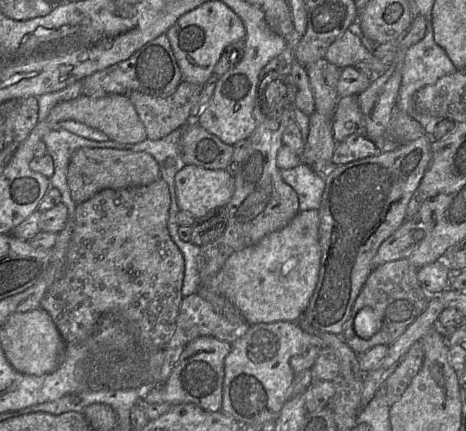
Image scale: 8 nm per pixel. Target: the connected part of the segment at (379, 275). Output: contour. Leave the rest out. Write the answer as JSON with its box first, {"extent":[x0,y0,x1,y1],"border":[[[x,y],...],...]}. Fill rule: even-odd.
{"extent":[342,258,430,355],"border":[[[403,258],[379,265],[370,273],[354,302],[350,317],[343,325],[342,337],[357,355],[362,355],[377,345],[389,346],[424,312],[430,296],[422,290],[417,271],[418,268]],[[364,307],[372,308],[381,320],[380,330],[369,339],[359,337],[354,327],[356,315]]]}

